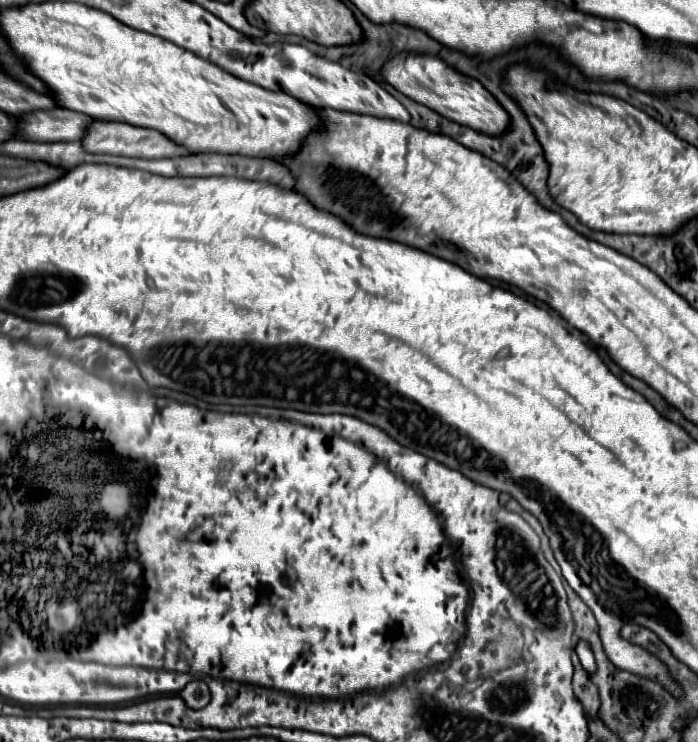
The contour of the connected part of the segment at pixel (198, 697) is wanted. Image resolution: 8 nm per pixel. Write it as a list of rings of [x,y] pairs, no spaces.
[[[192,680],[192,682],[188,682],[186,688],[180,692],[180,696],[182,696],[184,702],[186,702],[190,708],[194,708],[194,710],[204,708],[204,706],[208,706],[208,702],[210,702],[210,690],[208,690],[206,682],[202,682],[202,680]]]

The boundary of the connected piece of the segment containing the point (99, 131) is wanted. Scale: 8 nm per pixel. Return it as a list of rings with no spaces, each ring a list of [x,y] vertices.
[[[96,120],[90,128],[88,134],[84,134],[84,138],[80,140],[84,150],[94,152],[94,154],[116,154],[116,156],[138,156],[138,158],[166,158],[166,156],[180,156],[180,154],[188,154],[186,148],[170,142],[168,138],[164,138],[160,132],[156,130],[146,130],[146,128],[136,128],[130,124],[122,124],[122,122],[104,122],[104,120]]]

